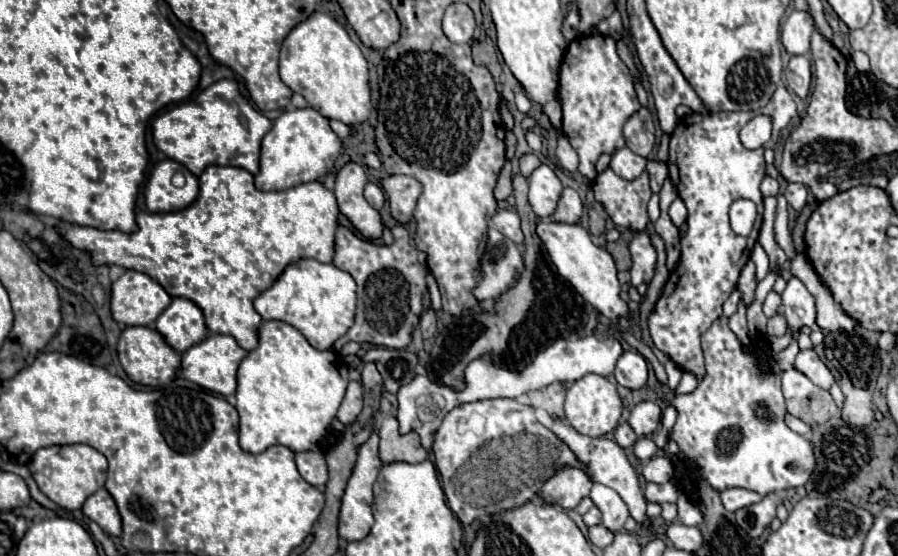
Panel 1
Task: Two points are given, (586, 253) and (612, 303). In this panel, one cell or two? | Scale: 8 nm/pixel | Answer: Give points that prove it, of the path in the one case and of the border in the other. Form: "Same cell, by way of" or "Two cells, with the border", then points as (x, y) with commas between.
Same cell, by way of (595, 280)

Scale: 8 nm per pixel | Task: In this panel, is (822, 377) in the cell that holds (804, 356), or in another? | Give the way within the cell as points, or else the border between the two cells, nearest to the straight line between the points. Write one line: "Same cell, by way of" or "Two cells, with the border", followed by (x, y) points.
Same cell, by way of (816, 364)

